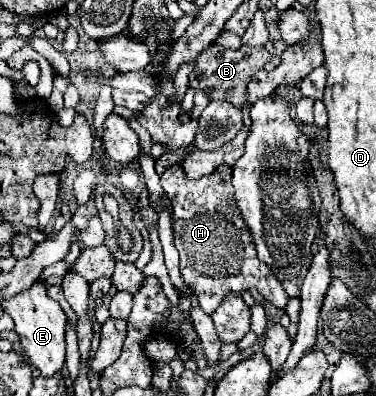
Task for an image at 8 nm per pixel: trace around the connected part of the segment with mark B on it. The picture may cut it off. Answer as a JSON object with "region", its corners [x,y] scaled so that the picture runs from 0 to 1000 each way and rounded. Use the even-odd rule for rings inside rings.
{"region":[[[559,114],[548,129],[532,134],[532,144],[521,149],[521,169],[505,184],[505,220],[516,225],[569,225],[564,230],[564,250],[590,250],[606,255],[622,270],[638,270],[638,280],[660,275],[665,260],[654,250],[654,220],[665,210],[665,199],[676,194],[676,184],[686,184],[707,159],[718,154],[718,134],[702,119],[660,119],[649,114],[633,129],[612,129],[596,124],[590,114]]]}

